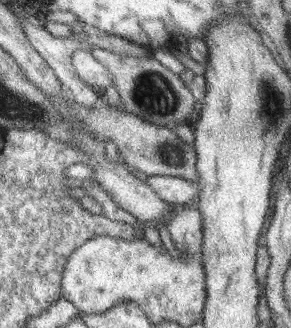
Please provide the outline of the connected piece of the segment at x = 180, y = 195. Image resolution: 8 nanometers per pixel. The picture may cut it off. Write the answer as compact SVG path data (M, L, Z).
M148 176L146 183L174 208L189 205L192 195L199 189L197 182L181 177Z

